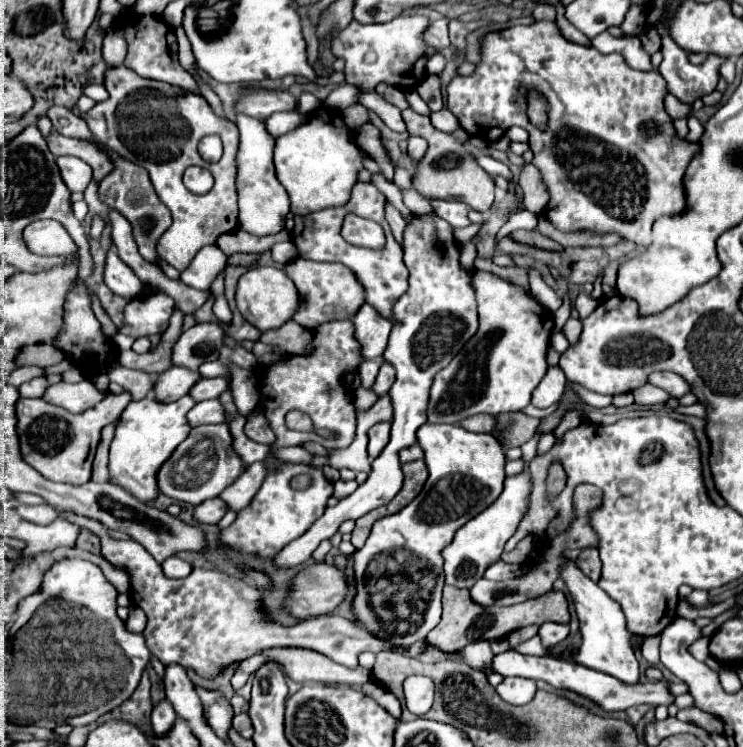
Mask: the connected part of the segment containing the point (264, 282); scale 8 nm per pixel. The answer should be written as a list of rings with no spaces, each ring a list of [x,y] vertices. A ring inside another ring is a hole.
[[[256,267],[240,277],[238,291],[236,291],[236,303],[238,303],[238,309],[244,315],[244,319],[264,333],[270,329],[278,329],[286,321],[290,321],[300,307],[300,297],[298,297],[296,285],[282,269]]]

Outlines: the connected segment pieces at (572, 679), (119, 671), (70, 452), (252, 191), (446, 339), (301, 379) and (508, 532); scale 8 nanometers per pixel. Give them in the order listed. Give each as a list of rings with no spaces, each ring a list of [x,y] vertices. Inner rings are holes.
[[[506,651],[500,653],[492,659],[490,663],[492,673],[500,673],[502,677],[526,677],[526,679],[542,679],[546,683],[550,683],[556,689],[570,689],[576,691],[580,695],[590,697],[592,701],[596,701],[604,711],[624,711],[632,705],[670,705],[674,703],[674,697],[670,695],[666,681],[656,681],[656,683],[636,683],[636,685],[626,685],[622,681],[618,681],[616,677],[610,677],[606,673],[588,669],[584,665],[572,663],[572,661],[564,661],[564,659],[556,659],[556,657],[528,657],[528,655],[520,655],[516,651]]]
[[[84,559],[58,561],[42,581],[36,595],[28,597],[8,635],[8,707],[14,707],[14,721],[54,729],[56,725],[88,725],[100,715],[124,703],[140,683],[140,675],[150,661],[142,635],[126,631],[116,615],[116,589],[108,585],[100,569]]]
[[[102,365],[95,368],[93,374],[93,383],[98,391],[104,393],[104,399],[80,415],[68,413],[66,409],[50,405],[44,399],[20,399],[20,405],[16,405],[18,425],[22,425],[24,461],[28,461],[28,465],[32,465],[50,481],[68,485],[88,483],[92,477],[96,447],[100,443],[100,431],[108,423],[114,423],[120,417],[122,409],[126,409],[126,405],[132,401],[132,395],[128,391],[122,391],[120,395],[108,391],[108,375]]]
[[[244,113],[238,115],[238,129],[240,129],[240,149],[238,149],[238,227],[246,233],[266,237],[276,235],[284,229],[286,215],[290,211],[290,199],[286,189],[280,185],[274,173],[272,151],[274,139],[268,135],[262,121],[248,117]]]
[[[436,213],[416,217],[406,227],[404,263],[410,271],[410,287],[394,307],[396,323],[390,333],[388,349],[384,351],[384,359],[390,361],[396,369],[396,383],[390,389],[394,405],[390,443],[380,453],[380,457],[372,461],[372,471],[368,479],[358,485],[358,489],[350,497],[338,501],[336,507],[328,507],[324,515],[302,537],[288,543],[274,557],[276,565],[294,567],[304,563],[312,557],[320,541],[330,539],[338,531],[344,519],[358,519],[364,513],[386,505],[400,491],[404,475],[398,453],[416,443],[416,431],[426,423],[426,403],[432,377],[454,359],[454,355],[478,329],[478,313],[474,291],[470,287],[470,271],[462,271],[458,257],[460,247],[452,237],[452,227],[444,219],[436,217]]]
[[[334,321],[328,325],[320,325],[316,329],[320,333],[320,345],[316,345],[316,353],[308,357],[290,357],[286,361],[280,361],[280,365],[272,365],[266,369],[266,373],[260,377],[260,407],[264,413],[268,413],[268,421],[276,433],[276,447],[288,447],[288,445],[304,445],[308,441],[316,441],[328,449],[344,447],[352,443],[354,429],[356,429],[356,415],[354,415],[354,403],[352,393],[346,389],[344,383],[340,383],[340,375],[344,375],[344,369],[356,369],[360,361],[360,347],[356,345],[356,339],[352,337],[354,325],[352,321]],[[288,411],[302,411],[310,415],[312,419],[312,431],[292,431],[286,427],[286,413]],[[320,429],[336,431],[338,437],[326,439],[318,435]]]
[[[530,473],[512,475],[504,483],[502,495],[488,507],[484,513],[476,515],[472,521],[468,521],[464,527],[456,531],[456,537],[448,549],[444,549],[444,571],[446,571],[446,583],[456,587],[472,587],[488,569],[488,565],[496,559],[500,559],[506,541],[514,535],[520,519],[524,517],[528,509],[528,495],[532,487]]]

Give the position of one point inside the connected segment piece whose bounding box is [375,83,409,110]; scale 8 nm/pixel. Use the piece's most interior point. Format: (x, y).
(394, 95)

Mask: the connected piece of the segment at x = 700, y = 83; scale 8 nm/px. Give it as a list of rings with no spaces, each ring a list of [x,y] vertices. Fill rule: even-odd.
[[[664,35],[662,37],[662,55],[660,75],[668,83],[668,91],[678,97],[682,103],[692,105],[696,99],[712,93],[718,85],[718,69],[724,63],[722,57],[708,57],[702,65],[692,65],[688,53]]]

